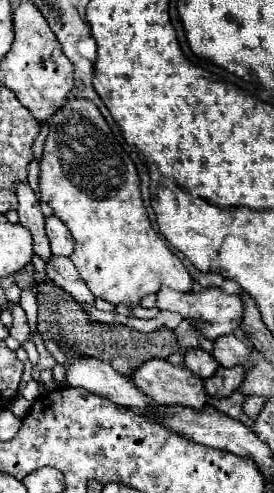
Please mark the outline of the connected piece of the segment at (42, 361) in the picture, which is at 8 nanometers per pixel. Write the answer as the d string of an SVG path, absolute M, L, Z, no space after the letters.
M35 338L35 344L37 344L37 352L39 352L37 368L39 368L39 370L53 370L53 366L55 366L55 358L47 352L47 348L43 346L43 340L41 340L41 338Z

